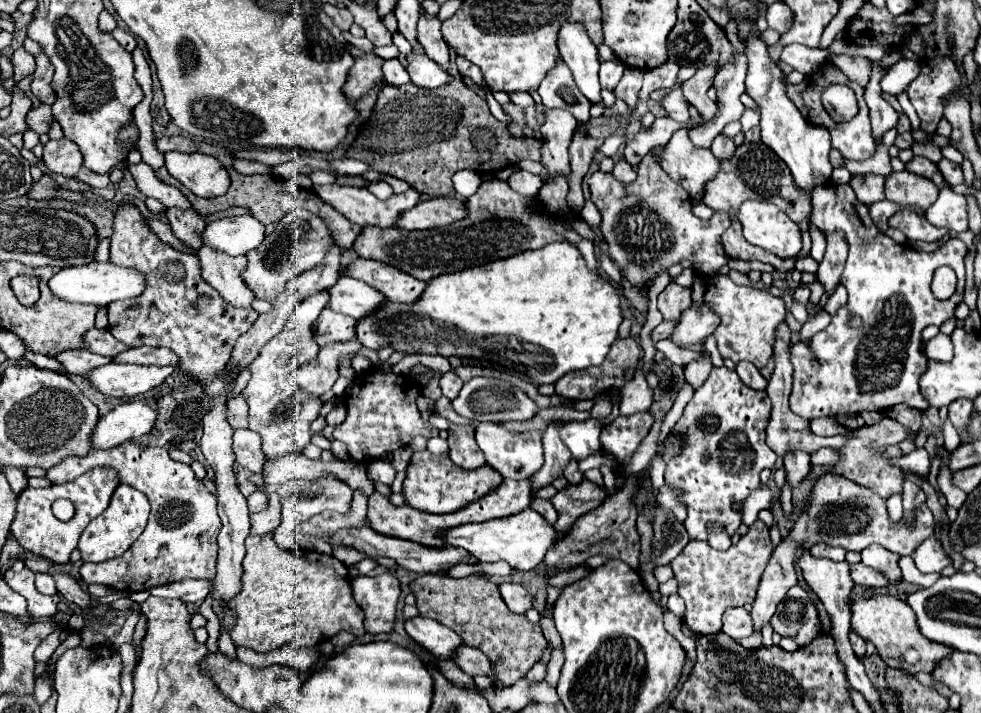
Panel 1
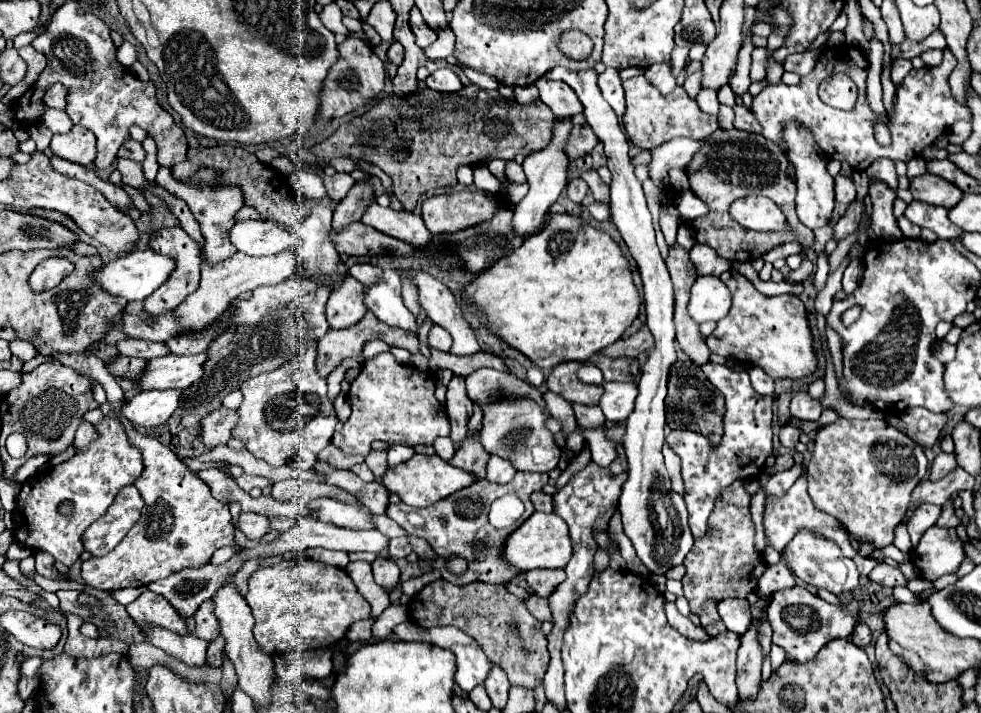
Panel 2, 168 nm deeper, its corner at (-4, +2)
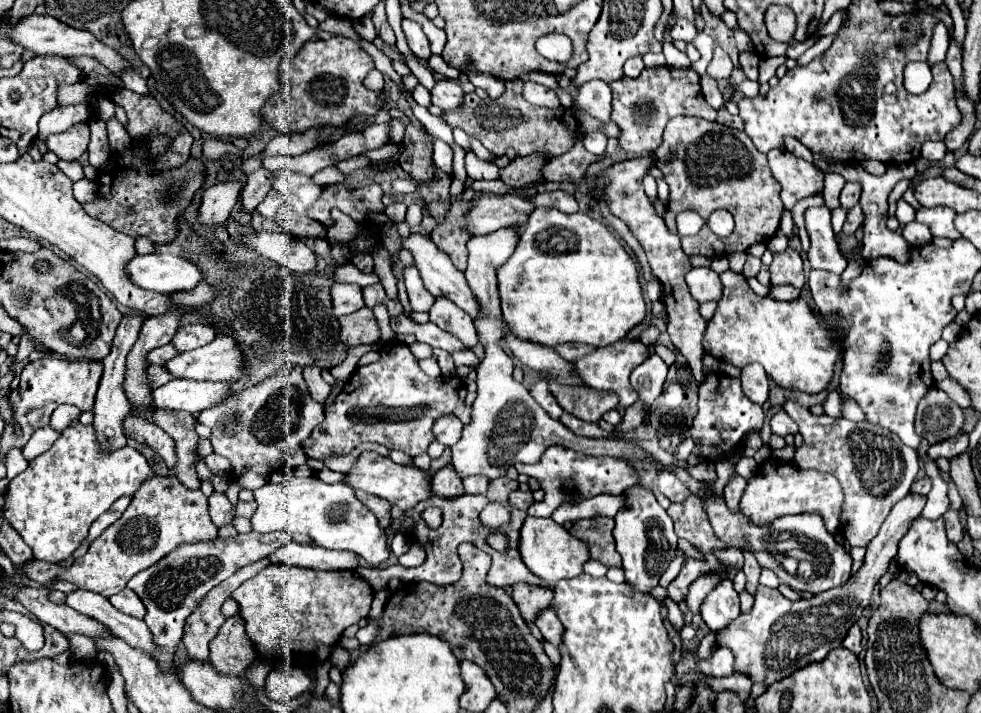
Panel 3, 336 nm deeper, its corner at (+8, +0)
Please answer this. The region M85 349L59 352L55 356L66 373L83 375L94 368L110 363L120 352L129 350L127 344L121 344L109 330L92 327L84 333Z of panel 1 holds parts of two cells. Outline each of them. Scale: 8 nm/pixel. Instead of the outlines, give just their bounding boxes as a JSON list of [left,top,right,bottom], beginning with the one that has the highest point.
[[83,327,129,359],[55,349,111,375]]

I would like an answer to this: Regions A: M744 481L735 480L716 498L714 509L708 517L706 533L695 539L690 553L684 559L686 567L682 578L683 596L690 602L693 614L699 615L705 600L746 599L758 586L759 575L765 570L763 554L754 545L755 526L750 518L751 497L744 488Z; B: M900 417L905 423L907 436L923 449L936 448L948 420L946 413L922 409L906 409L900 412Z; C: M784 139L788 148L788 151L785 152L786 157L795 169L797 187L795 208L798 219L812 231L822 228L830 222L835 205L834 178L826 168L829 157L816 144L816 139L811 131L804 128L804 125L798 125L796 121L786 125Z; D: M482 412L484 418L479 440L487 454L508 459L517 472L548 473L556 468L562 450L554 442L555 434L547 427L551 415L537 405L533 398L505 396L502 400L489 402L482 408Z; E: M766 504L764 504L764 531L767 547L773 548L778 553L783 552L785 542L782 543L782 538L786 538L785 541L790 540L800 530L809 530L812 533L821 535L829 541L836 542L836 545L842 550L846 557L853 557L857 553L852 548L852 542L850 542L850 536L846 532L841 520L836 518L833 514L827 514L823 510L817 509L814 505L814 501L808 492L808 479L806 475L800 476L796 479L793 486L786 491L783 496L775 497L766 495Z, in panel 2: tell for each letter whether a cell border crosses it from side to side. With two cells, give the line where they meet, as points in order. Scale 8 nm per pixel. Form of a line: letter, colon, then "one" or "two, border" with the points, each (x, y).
A: one
B: one
C: one
D: one
E: one

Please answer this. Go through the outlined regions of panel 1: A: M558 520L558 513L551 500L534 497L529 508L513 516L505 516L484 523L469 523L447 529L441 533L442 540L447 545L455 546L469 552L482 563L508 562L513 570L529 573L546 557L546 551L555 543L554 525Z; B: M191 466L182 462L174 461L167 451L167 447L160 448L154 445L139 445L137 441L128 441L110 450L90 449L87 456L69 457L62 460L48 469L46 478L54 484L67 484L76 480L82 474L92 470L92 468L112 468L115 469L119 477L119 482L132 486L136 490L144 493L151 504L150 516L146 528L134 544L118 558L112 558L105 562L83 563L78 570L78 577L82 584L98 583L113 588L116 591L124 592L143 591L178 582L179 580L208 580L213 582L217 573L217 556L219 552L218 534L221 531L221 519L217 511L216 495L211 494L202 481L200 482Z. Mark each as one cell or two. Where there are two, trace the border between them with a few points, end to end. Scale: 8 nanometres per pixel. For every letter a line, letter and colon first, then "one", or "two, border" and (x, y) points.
A: two, border (529, 507), (537, 511), (553, 525)
B: one

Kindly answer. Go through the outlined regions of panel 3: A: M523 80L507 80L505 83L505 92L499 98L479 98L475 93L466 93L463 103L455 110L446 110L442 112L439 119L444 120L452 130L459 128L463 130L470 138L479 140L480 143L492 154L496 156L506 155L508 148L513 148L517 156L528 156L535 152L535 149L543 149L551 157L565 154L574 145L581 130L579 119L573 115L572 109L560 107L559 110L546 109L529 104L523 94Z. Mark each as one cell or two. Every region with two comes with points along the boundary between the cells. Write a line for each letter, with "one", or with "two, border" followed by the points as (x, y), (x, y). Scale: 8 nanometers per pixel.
A: one

